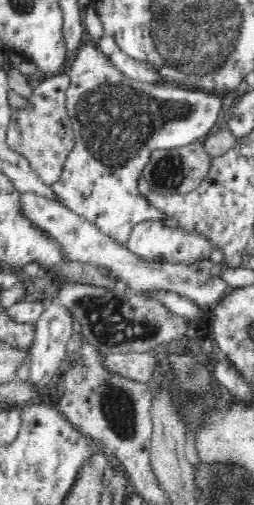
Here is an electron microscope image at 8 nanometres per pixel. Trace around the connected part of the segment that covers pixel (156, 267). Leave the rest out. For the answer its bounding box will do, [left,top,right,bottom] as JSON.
[22,192,234,306]

